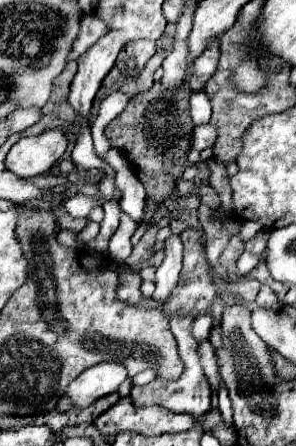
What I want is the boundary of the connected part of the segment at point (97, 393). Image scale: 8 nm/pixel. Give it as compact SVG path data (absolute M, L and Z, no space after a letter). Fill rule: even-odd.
M98 363L96 367L84 369L66 389L74 407L88 407L94 399L118 391L120 383L126 379L126 367L122 363Z

